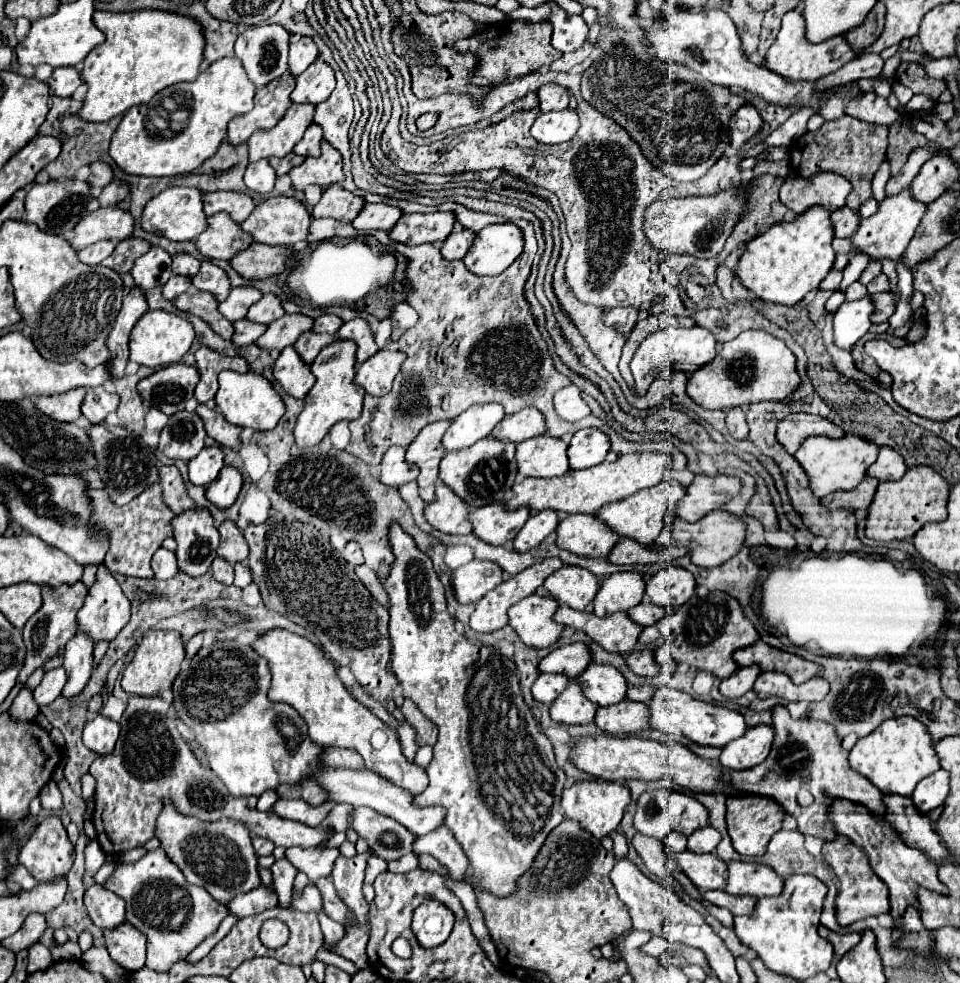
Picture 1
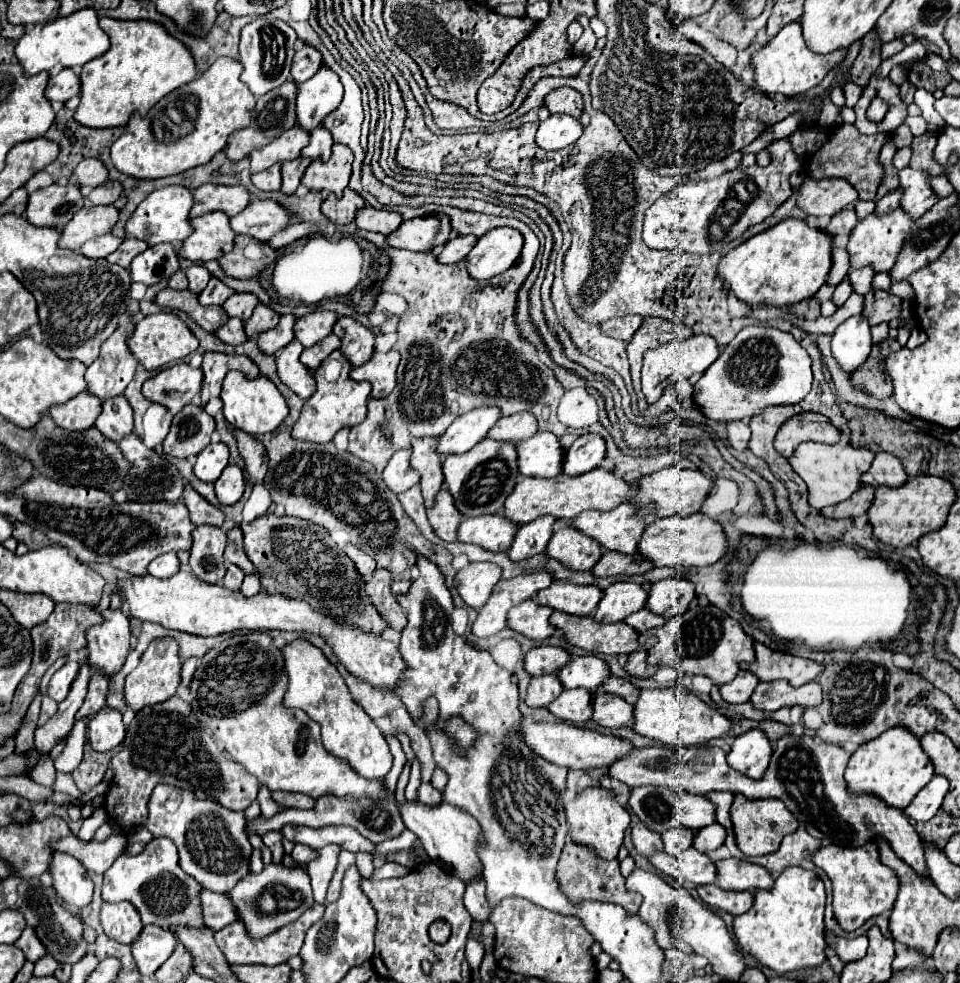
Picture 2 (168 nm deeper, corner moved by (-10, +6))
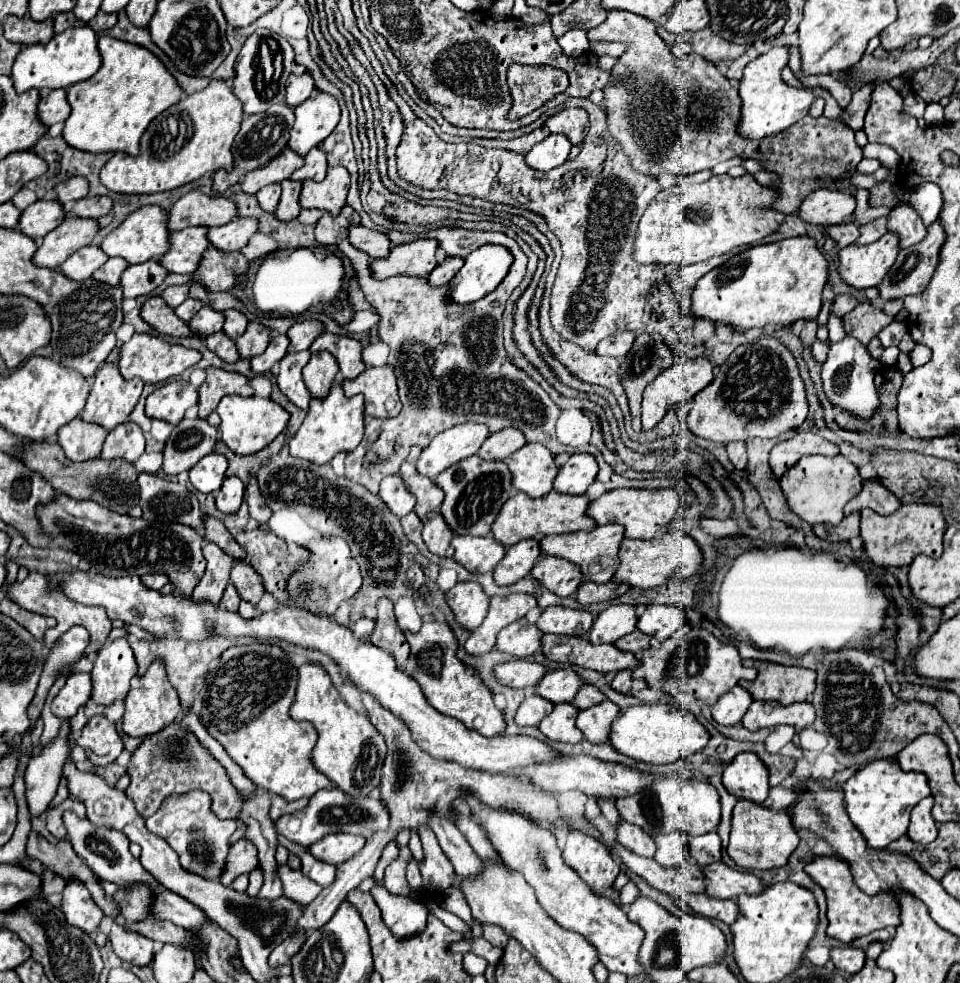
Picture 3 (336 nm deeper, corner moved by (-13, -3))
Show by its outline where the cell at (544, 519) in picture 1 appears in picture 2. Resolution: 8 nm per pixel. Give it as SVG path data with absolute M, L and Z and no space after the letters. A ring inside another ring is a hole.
M537 517L529 525L521 525L509 549L511 561L525 561L537 553L543 553L553 535L553 523L553 517Z

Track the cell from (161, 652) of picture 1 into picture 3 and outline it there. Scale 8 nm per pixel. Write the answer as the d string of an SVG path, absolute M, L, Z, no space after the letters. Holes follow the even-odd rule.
M154 660L146 674L140 676L140 688L132 688L126 696L126 714L124 714L124 722L122 722L122 730L128 736L148 736L154 734L156 730L162 730L164 726L168 726L168 722L172 722L178 712L180 712L180 698L178 692L174 690L174 686L170 684L168 676L166 676L166 666L162 660Z

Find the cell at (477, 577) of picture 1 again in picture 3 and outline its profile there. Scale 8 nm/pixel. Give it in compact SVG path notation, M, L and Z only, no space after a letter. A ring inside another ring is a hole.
M458 582L452 590L446 592L446 598L456 614L456 620L466 630L478 628L488 614L490 596L484 594L478 582Z

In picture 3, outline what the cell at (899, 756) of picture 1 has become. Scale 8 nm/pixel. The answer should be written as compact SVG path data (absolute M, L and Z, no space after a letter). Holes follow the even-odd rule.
M894 756L878 758L860 768L844 782L846 812L858 830L862 830L870 848L886 848L908 830L910 810L926 796L930 796L928 776L900 770Z

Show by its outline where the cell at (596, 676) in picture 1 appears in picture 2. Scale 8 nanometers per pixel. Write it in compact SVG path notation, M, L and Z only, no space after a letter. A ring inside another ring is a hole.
M595 655L571 657L569 663L557 671L557 679L561 681L563 689L583 687L583 689L595 691L597 685L601 685L607 677L609 677L607 665Z

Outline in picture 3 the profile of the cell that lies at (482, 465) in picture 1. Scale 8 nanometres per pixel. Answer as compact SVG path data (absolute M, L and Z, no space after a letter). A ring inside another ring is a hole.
M478 454L450 466L440 472L434 480L446 494L442 502L442 516L454 534L472 534L472 536L488 536L492 522L496 520L504 502L512 496L512 474L508 472L506 462L494 460L486 462Z

